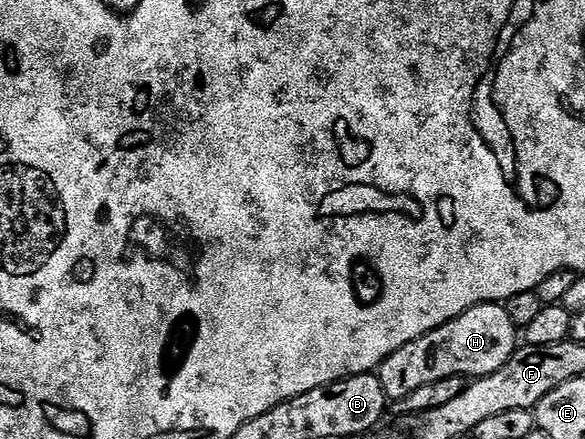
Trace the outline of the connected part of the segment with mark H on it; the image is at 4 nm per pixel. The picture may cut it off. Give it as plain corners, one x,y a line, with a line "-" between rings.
500,302
475,304
441,328
430,330
430,334
390,354
390,358
380,364
378,375
389,401
401,400
406,398
406,394
411,394
430,382
439,382
441,378
479,378
494,374
494,370
506,366
517,347
518,329
510,318
507,307

